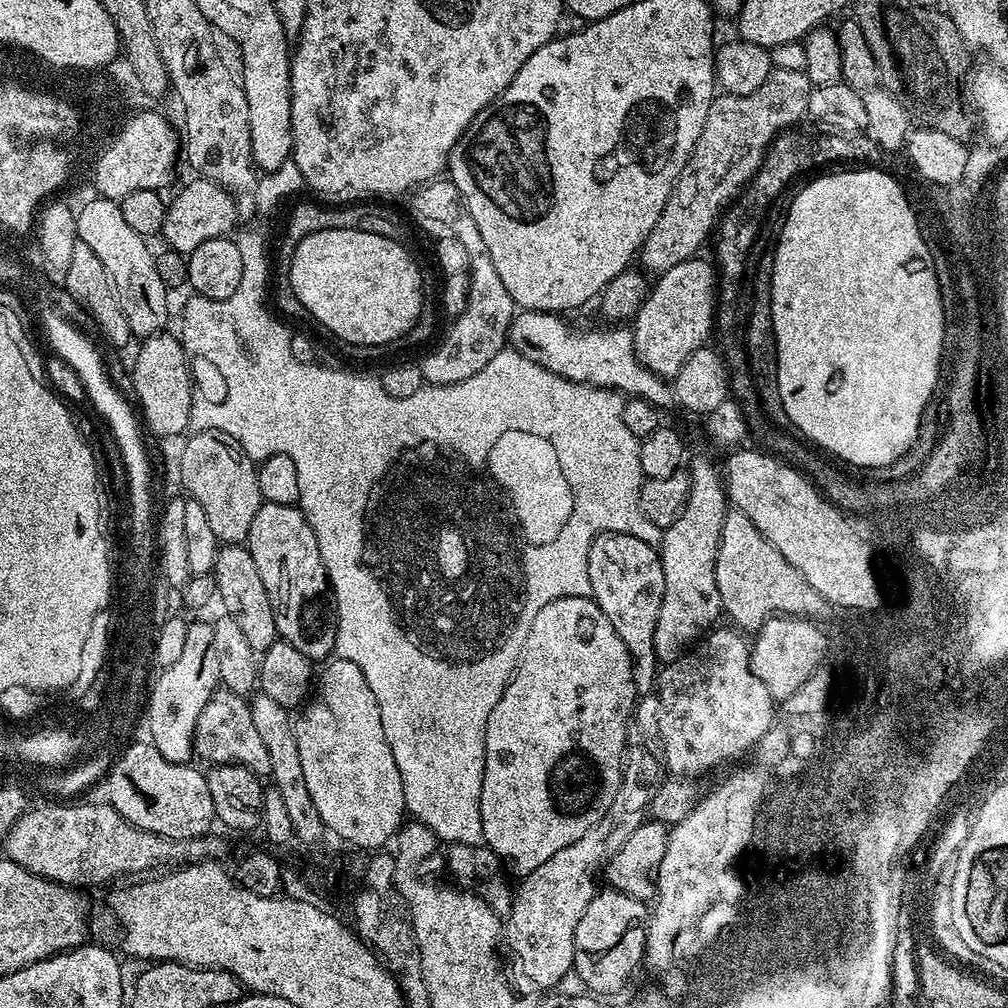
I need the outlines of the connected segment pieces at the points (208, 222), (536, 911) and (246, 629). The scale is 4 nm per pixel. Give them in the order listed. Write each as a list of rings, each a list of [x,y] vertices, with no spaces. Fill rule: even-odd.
[[[195,179],[166,204],[162,236],[168,239],[167,247],[174,252],[187,254],[198,250],[198,246],[202,246],[202,242],[210,242],[210,238],[228,236],[238,224],[236,201],[232,193],[219,188],[213,180]]]
[[[635,742],[629,743],[622,761],[618,794],[614,794],[614,802],[610,802],[604,817],[578,842],[570,842],[570,846],[562,846],[562,850],[558,850],[558,854],[546,858],[546,862],[542,862],[542,866],[538,866],[538,870],[527,873],[521,879],[524,881],[521,882],[520,889],[518,887],[515,889],[512,897],[512,909],[508,911],[506,917],[506,944],[512,947],[513,954],[520,959],[525,974],[538,987],[548,988],[544,990],[555,989],[557,987],[555,984],[567,972],[573,971],[574,930],[578,930],[578,922],[582,919],[582,914],[586,914],[586,906],[590,906],[593,896],[598,891],[596,876],[598,880],[606,865],[614,858],[614,854],[618,854],[618,850],[622,850],[622,846],[626,846],[630,834],[634,834],[634,830],[638,830],[638,826],[642,826],[649,819],[648,807],[651,804],[651,799],[659,791],[666,776],[661,757],[655,751],[653,752]]]
[[[223,545],[216,556],[214,575],[219,603],[224,603],[223,611],[230,618],[234,618],[234,622],[238,622],[242,635],[245,636],[246,642],[250,642],[253,650],[257,654],[264,653],[278,639],[274,626],[274,610],[270,606],[270,594],[266,594],[266,586],[262,583],[258,566],[254,563],[247,546]]]

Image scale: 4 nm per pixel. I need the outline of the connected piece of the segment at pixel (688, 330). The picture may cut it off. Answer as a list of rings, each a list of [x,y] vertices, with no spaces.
[[[693,258],[684,260],[661,273],[649,289],[648,297],[639,308],[632,322],[635,354],[650,371],[664,379],[673,379],[694,350],[703,347],[715,323],[715,305],[718,300],[718,273],[711,261]]]

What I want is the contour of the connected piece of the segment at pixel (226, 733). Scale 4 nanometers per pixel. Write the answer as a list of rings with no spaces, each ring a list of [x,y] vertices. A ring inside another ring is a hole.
[[[220,687],[211,696],[210,702],[203,707],[199,714],[198,726],[195,730],[195,742],[193,744],[195,755],[208,761],[211,765],[240,764],[250,769],[257,776],[264,778],[271,775],[270,754],[266,745],[262,743],[262,737],[254,727],[254,718],[249,701],[230,691],[226,687]]]

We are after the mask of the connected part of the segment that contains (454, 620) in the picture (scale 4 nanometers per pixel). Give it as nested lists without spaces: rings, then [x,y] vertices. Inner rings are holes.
[[[290,158],[284,160],[282,166],[275,170],[263,173],[257,179],[254,217],[248,225],[244,226],[244,229],[241,227],[237,231],[234,238],[238,251],[241,252],[243,266],[242,282],[238,282],[238,290],[234,290],[234,294],[230,294],[230,298],[225,300],[211,300],[205,296],[192,294],[189,295],[189,300],[184,304],[184,317],[180,320],[178,339],[184,346],[184,352],[188,355],[188,366],[192,374],[190,425],[196,430],[209,428],[210,430],[222,430],[222,434],[230,434],[230,438],[234,438],[243,446],[244,453],[253,462],[265,460],[274,454],[287,454],[289,458],[294,458],[294,462],[298,466],[298,494],[300,495],[298,507],[304,513],[306,522],[310,522],[310,530],[314,530],[314,538],[318,538],[318,554],[322,554],[322,562],[326,566],[328,582],[332,586],[332,599],[336,606],[335,655],[339,659],[354,662],[354,666],[358,666],[358,670],[362,670],[362,674],[366,674],[366,682],[370,682],[370,690],[374,690],[374,698],[378,698],[378,710],[382,714],[382,730],[386,734],[386,742],[390,742],[390,750],[394,754],[394,762],[398,762],[398,774],[402,774],[404,807],[407,815],[413,821],[426,825],[441,841],[454,844],[484,844],[482,818],[480,817],[480,795],[482,794],[482,778],[484,777],[486,722],[490,718],[494,706],[498,706],[498,702],[502,698],[509,680],[512,679],[515,673],[516,665],[520,663],[520,655],[524,649],[526,634],[530,634],[530,626],[534,626],[534,617],[538,615],[538,610],[542,610],[542,606],[546,606],[563,596],[591,597],[592,587],[590,586],[590,574],[588,573],[588,555],[590,554],[592,541],[601,532],[629,532],[634,538],[642,538],[642,542],[653,546],[659,545],[662,539],[662,529],[654,522],[650,522],[650,518],[646,518],[646,514],[642,514],[640,487],[644,484],[646,478],[642,474],[642,458],[640,457],[638,437],[630,434],[630,430],[624,421],[625,397],[621,393],[611,388],[596,388],[593,384],[576,384],[573,380],[567,380],[550,370],[546,370],[542,366],[538,366],[538,362],[530,362],[530,358],[522,358],[522,354],[518,354],[510,346],[505,346],[501,352],[494,354],[494,358],[490,358],[490,362],[486,362],[486,366],[482,370],[478,370],[478,374],[474,374],[474,378],[466,378],[466,382],[454,382],[453,384],[428,384],[420,388],[418,394],[414,394],[410,398],[394,398],[390,394],[386,394],[386,390],[375,375],[367,376],[364,372],[343,372],[340,368],[320,368],[321,365],[319,363],[303,364],[298,362],[294,358],[294,354],[290,354],[290,338],[293,333],[290,331],[289,325],[283,319],[277,318],[270,307],[268,240],[264,237],[262,231],[269,224],[269,218],[275,216],[280,204],[290,194],[296,193],[300,188],[303,189],[304,185],[301,171]]]

